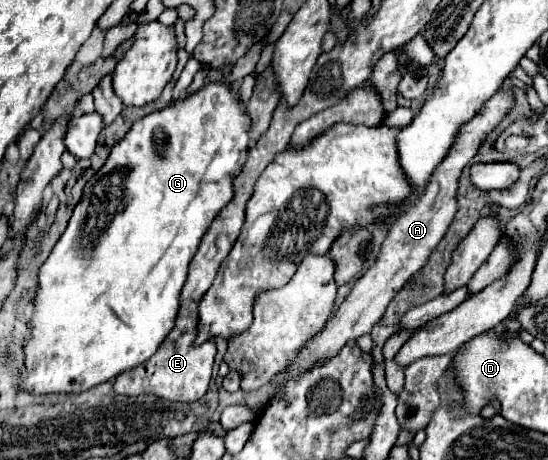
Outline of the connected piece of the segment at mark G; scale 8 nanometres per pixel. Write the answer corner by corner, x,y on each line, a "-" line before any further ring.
214,82
214,84
204,86
198,92
190,94
184,100
172,102
168,108
164,108
160,112
152,112
152,114
144,116
128,130
128,134
118,144
114,144
104,166
86,184
82,200
74,208
74,214
68,222
66,232
56,242
48,260
40,266
38,292
34,296
34,312
32,312
32,318
28,324
30,336
24,344
24,368
28,372
28,378
24,378
18,384
20,390
24,390
28,394
36,394
36,396
84,392
84,390
90,390
102,382
116,378
118,374
122,374
126,370
136,368
138,364
148,360
158,350
162,340
174,328
174,320
176,320
178,306
180,306
180,290
182,290
186,276
188,276
188,264
194,258
194,254
202,242
202,236
210,228
214,214
218,214
232,200
232,194
234,194
232,180
242,170
242,166
248,158
248,132
246,132
248,124
250,124
250,120
246,120
246,108
238,100
238,96
230,90
230,86
222,84
222,82

